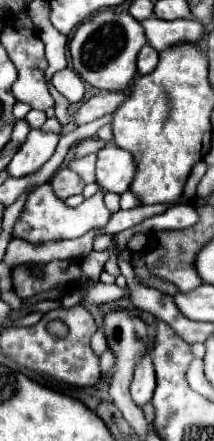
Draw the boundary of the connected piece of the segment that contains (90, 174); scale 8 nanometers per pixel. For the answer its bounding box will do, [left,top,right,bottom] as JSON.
[70,154,96,184]

